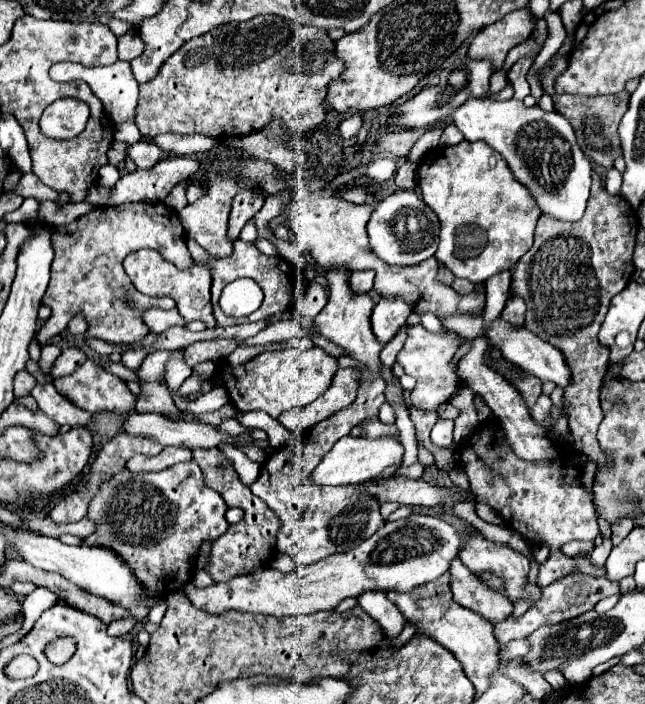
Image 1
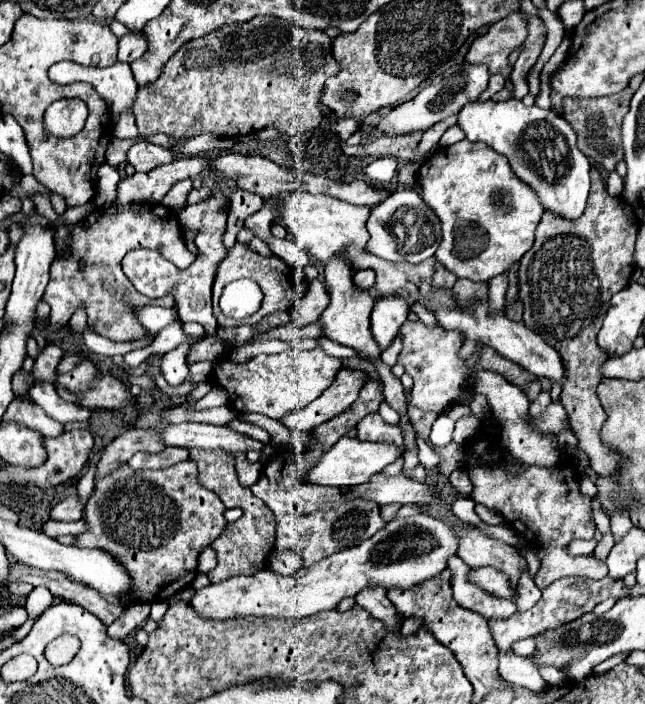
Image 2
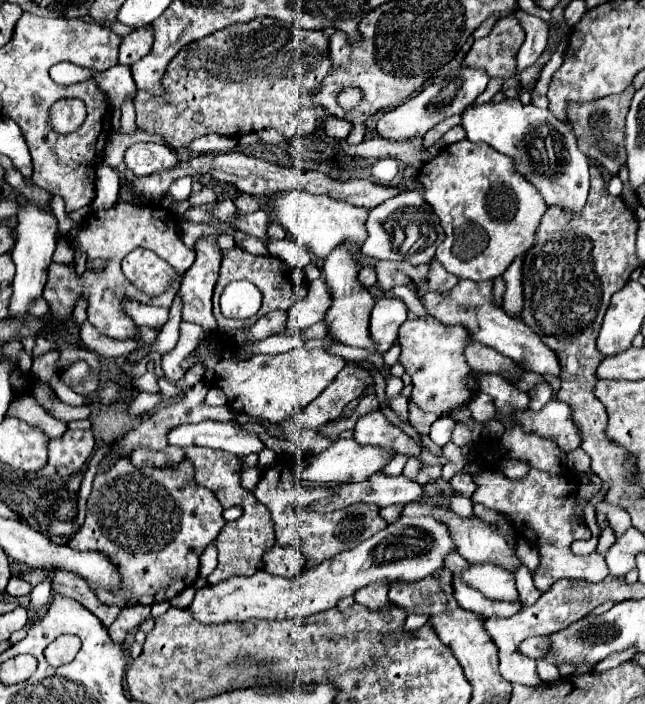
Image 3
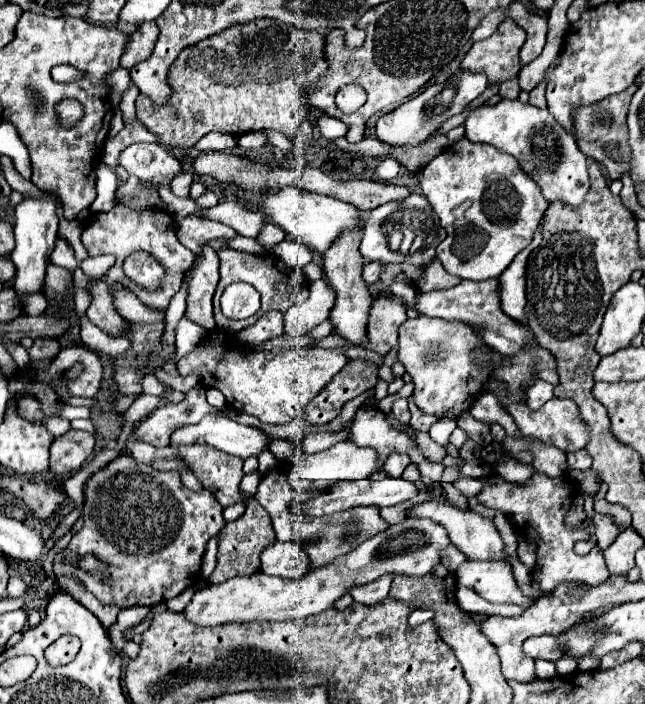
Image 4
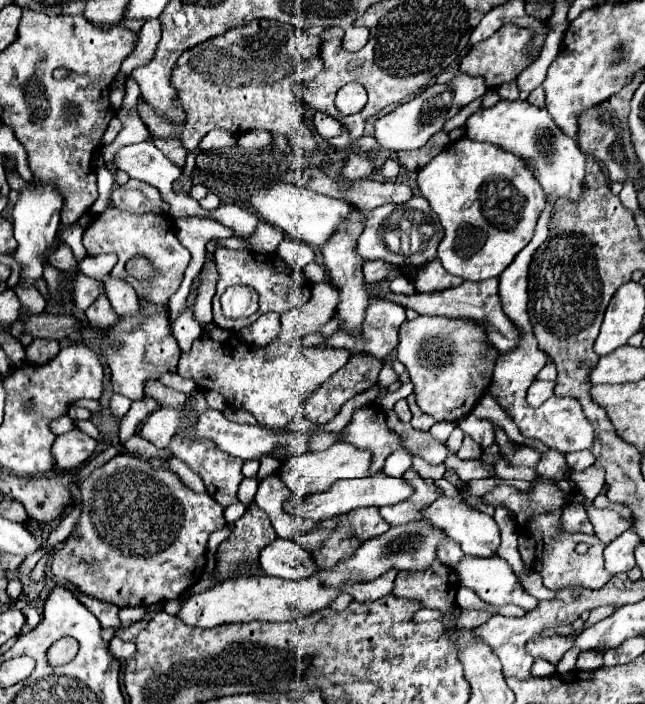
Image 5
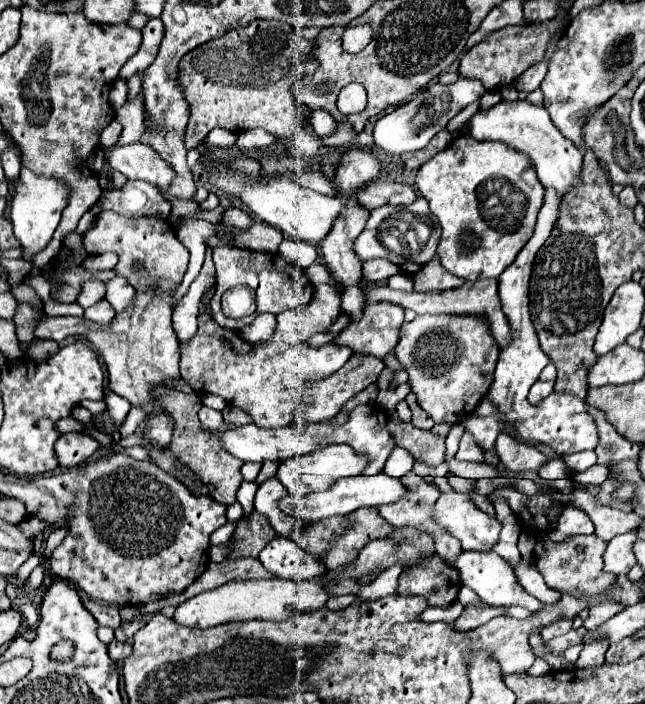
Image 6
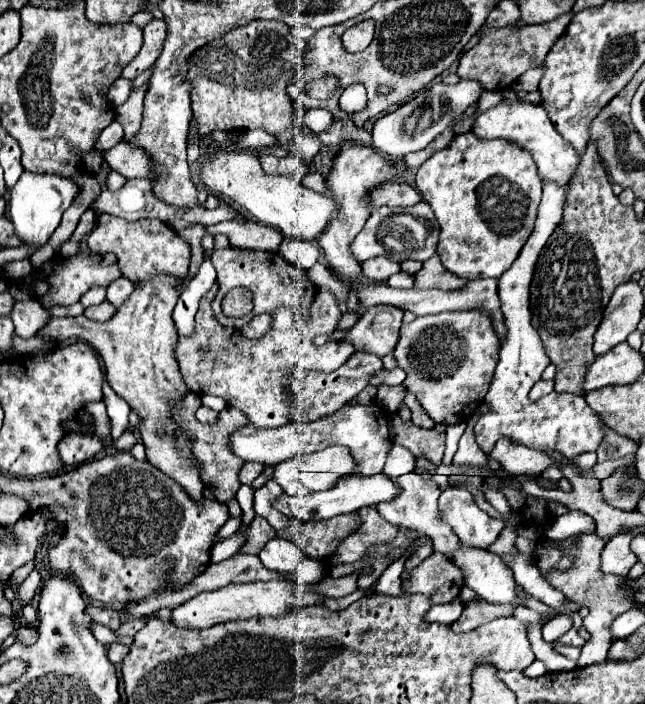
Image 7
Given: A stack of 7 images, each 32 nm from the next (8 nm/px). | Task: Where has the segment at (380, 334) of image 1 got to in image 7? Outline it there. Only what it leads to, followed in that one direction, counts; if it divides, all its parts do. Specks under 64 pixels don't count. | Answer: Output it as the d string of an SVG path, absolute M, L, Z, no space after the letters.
M386 304L372 306L346 332L342 342L352 344L358 352L370 352L384 358L398 344L402 316L404 316L402 308L392 308Z

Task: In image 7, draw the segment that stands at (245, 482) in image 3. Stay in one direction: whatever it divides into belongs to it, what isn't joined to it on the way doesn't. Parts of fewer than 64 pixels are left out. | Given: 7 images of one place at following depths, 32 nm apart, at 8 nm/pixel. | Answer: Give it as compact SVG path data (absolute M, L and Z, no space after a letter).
M242 484L238 494L236 494L236 500L242 508L242 522L244 524L250 524L250 520L254 518L254 512L252 512L252 500L254 500L254 490L250 484Z

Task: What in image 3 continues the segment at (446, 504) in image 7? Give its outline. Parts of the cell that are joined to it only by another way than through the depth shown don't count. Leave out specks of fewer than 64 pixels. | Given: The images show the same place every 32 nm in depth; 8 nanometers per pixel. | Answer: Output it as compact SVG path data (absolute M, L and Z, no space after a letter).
M408 504L404 510L402 510L404 516L416 516L416 514L426 514L426 516L434 516L436 520L444 522L450 532L452 532L452 538L456 540L456 550L460 552L460 556L464 556L464 560L468 564L494 564L494 566L500 566L504 570L508 570L510 574L516 574L518 566L522 564L520 558L516 556L516 550L502 538L498 536L490 524L482 522L480 518L474 518L474 520L464 520L460 516L456 516L452 510L442 510L442 508L436 508L434 504Z

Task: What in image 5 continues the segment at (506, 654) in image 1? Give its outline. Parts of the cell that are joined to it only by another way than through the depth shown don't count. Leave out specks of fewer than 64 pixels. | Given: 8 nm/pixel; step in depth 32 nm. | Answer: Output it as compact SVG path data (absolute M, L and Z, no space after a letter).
M550 636L550 638L534 638L526 644L526 652L532 654L534 658L544 658L550 662L558 662L566 650L572 648L570 636Z

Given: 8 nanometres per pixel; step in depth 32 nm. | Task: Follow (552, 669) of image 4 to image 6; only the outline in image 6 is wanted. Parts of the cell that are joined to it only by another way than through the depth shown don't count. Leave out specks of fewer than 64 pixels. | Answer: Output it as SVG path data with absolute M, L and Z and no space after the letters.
M536 658L534 664L532 664L530 670L528 670L530 676L546 676L548 672L552 672L552 666L550 666L548 662L544 662L542 658Z

